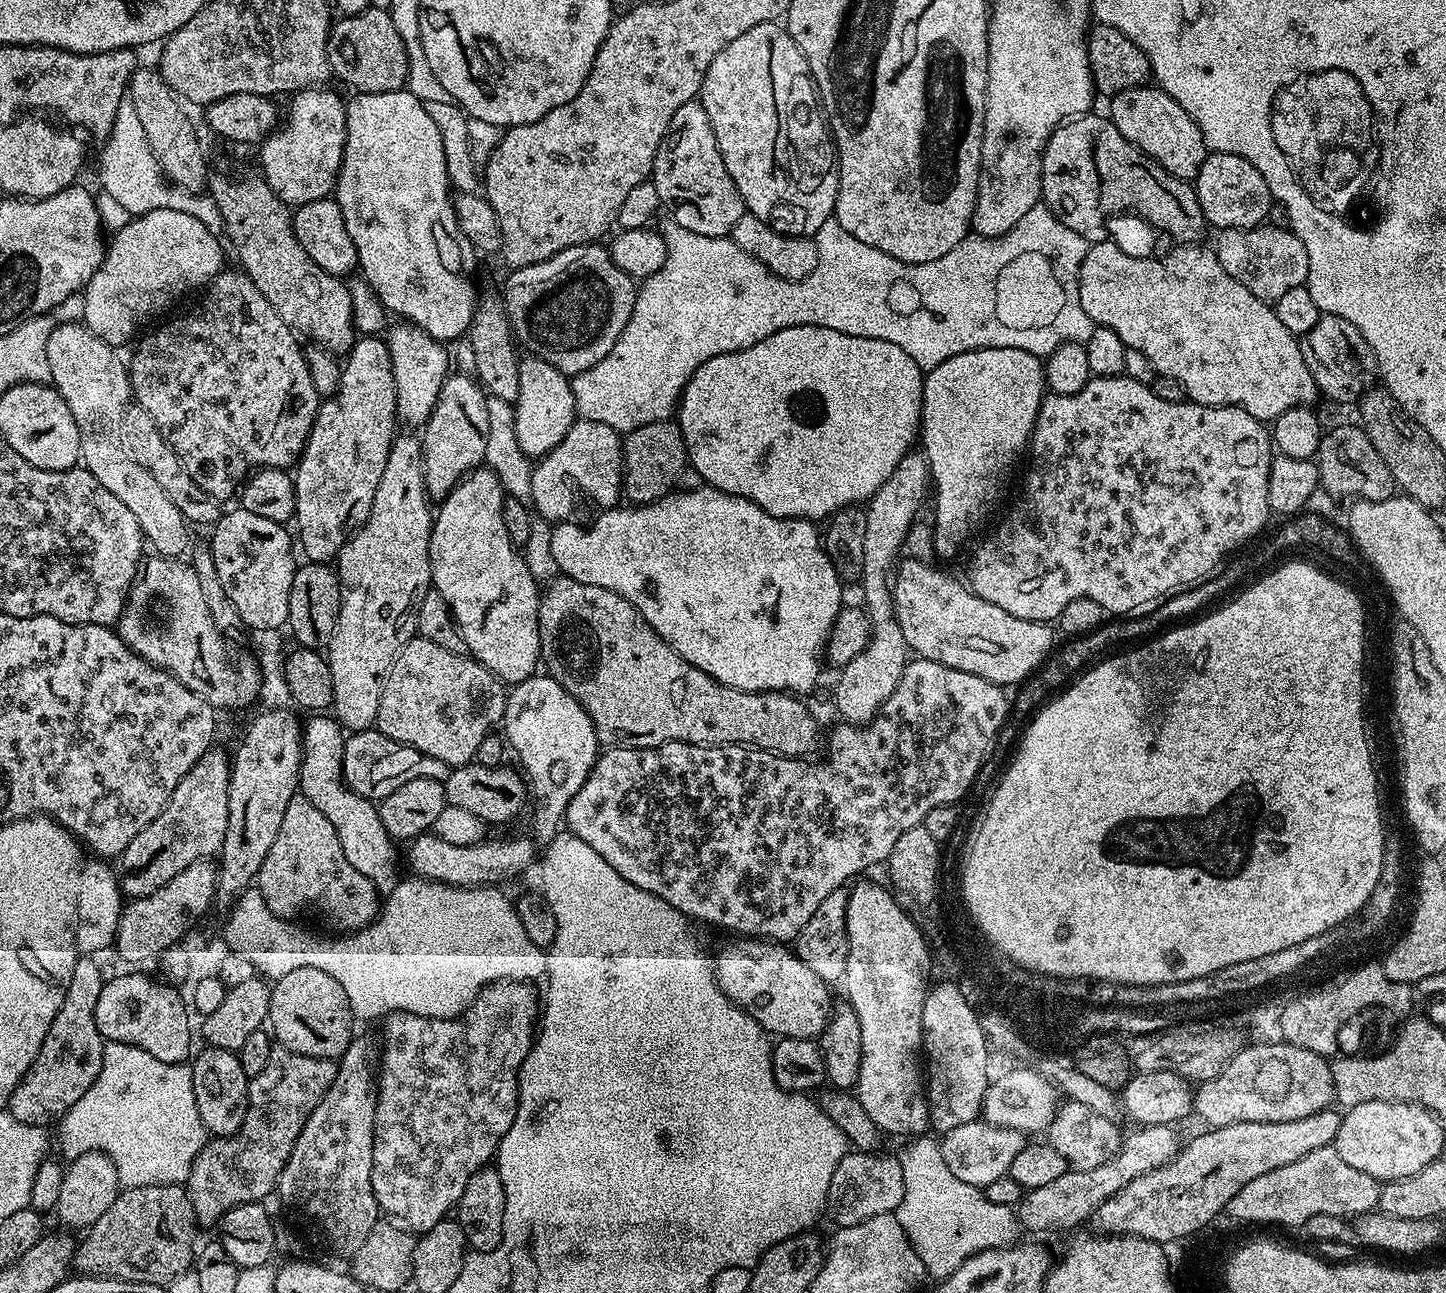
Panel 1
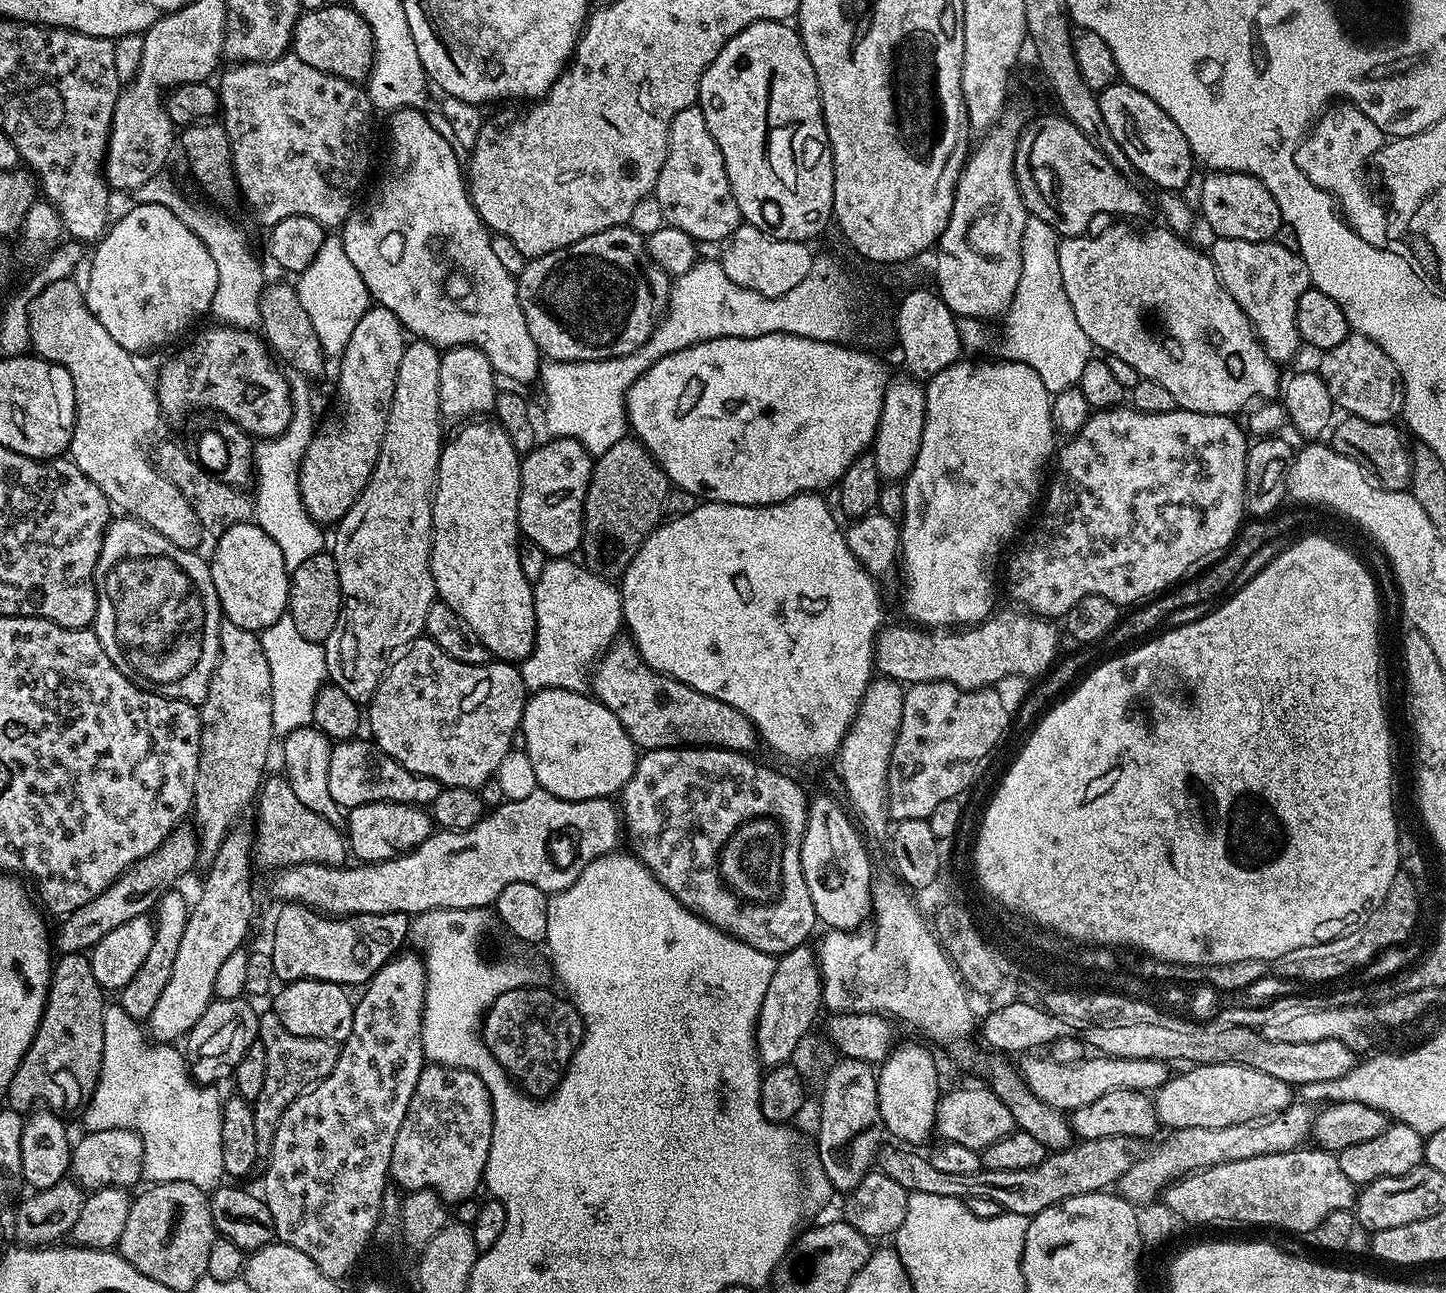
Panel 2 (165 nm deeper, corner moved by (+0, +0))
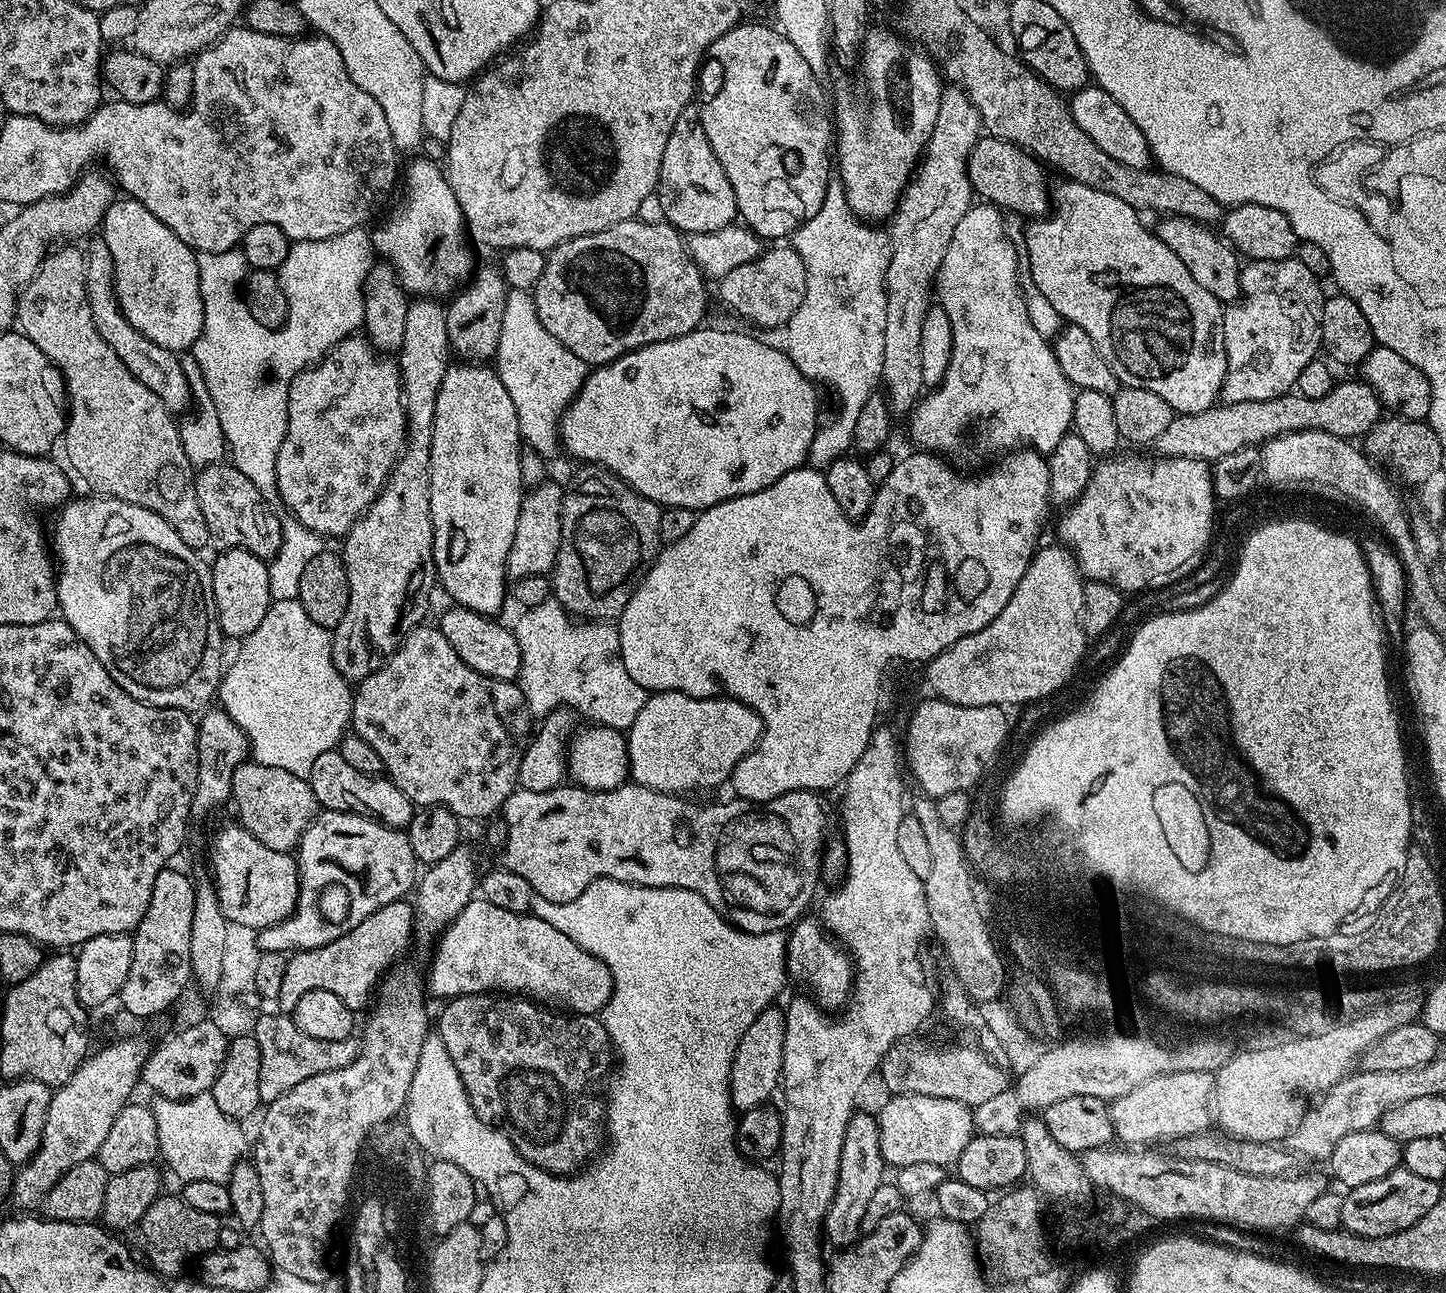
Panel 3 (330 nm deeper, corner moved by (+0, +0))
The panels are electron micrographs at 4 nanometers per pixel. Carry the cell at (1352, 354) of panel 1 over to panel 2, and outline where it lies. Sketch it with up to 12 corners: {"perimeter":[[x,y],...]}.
{"perimeter":[[1349,334],[1319,357],[1341,413],[1393,423],[1404,411],[1398,366]]}

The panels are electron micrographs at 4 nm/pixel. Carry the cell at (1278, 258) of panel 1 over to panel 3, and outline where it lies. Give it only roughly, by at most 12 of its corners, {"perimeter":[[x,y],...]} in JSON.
{"perimeter":[[1295,258],[1248,260],[1224,308],[1223,403],[1295,389],[1326,296]]}

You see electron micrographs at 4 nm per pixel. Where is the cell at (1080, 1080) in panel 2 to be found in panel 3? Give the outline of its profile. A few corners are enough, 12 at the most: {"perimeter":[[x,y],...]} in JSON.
{"perimeter":[[895,1044],[878,1077],[892,1096],[975,1106],[1009,1087],[976,1048]]}

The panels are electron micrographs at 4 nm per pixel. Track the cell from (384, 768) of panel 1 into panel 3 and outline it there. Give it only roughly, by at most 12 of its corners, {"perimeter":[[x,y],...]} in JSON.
{"perimeter":[[319,756],[308,785],[329,812],[407,829],[414,805],[393,780]]}

